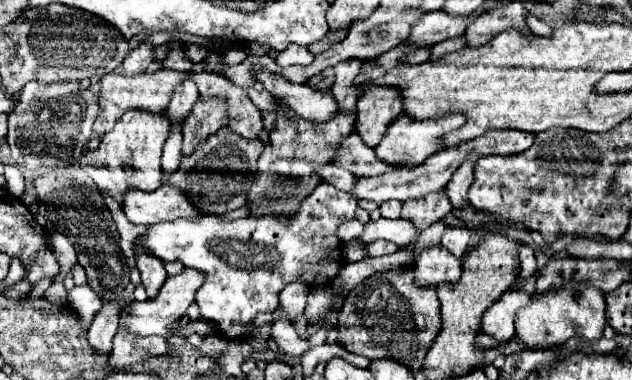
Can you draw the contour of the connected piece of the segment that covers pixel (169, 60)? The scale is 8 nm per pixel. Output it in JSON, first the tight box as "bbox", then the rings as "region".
{"bbox":[163,39,193,71],"region":[[[169,39],[167,41],[167,47],[169,47],[169,53],[167,57],[163,59],[163,67],[165,69],[177,69],[177,71],[191,71],[193,65],[191,61],[187,59],[183,47],[185,43],[183,41],[175,41],[175,39]]]}

